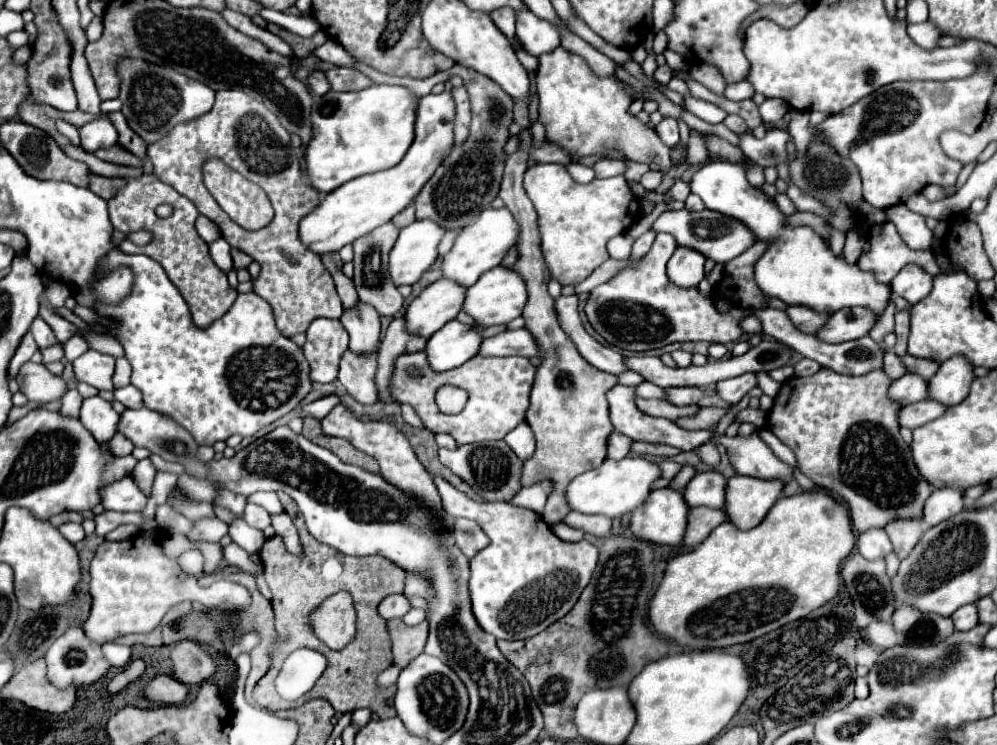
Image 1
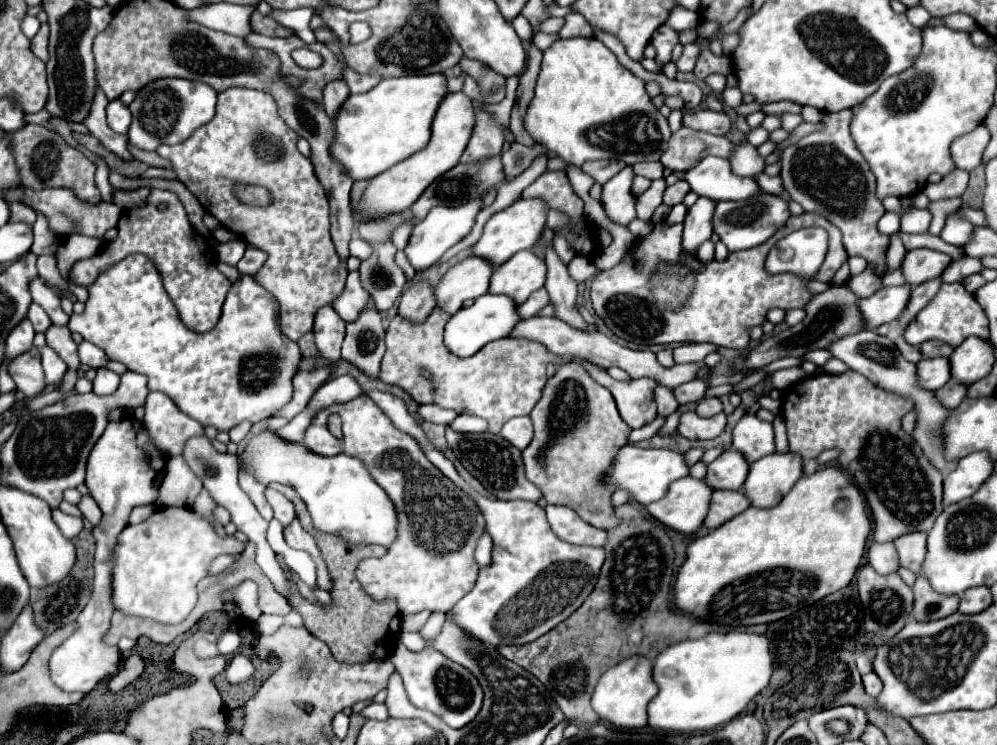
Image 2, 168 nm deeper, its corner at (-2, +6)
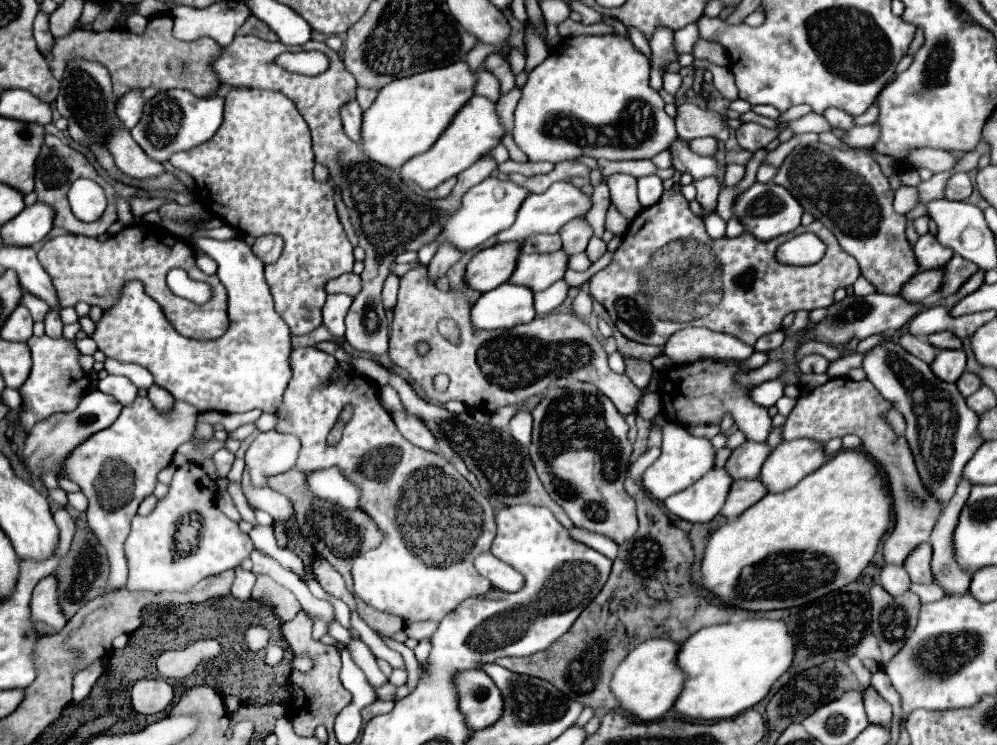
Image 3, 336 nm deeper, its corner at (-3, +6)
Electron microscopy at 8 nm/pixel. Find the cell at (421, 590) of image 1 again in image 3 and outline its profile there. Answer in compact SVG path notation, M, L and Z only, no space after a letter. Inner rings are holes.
M313 346L297 348L291 352L293 376L283 394L283 404L277 410L277 414L289 412L289 418L281 420L277 424L277 430L299 436L301 452L295 466L297 470L311 472L311 470L339 466L345 472L345 476L361 484L359 486L363 492L361 504L365 504L367 514L377 522L379 530L383 532L383 542L377 550L371 550L355 558L351 570L355 582L355 594L369 606L387 614L395 614L405 622L441 620L447 612L457 608L465 598L475 594L485 594L491 588L491 582L475 570L473 560L477 554L487 552L495 538L493 506L453 468L449 460L441 458L439 454L413 446L409 440L405 440L399 434L391 416L379 404L377 384L361 376L345 374L335 384L323 386L323 366L335 366L335 364L337 364L335 356ZM345 404L351 404L353 412L359 414L359 424L347 424L343 429L341 442L337 446L329 446L325 442L327 434L333 428L335 418L339 418L339 412Z

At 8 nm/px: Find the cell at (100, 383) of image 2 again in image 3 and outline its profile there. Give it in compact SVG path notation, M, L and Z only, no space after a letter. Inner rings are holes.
M107 374L107 376L97 380L97 388L101 392L111 394L113 398L117 398L123 406L129 406L137 398L137 388L127 378L123 378L123 376Z

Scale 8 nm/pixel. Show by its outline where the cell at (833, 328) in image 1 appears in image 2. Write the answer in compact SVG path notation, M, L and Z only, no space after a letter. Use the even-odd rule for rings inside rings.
M896 286L896 288L882 288L870 298L862 298L858 302L858 308L864 316L866 328L878 328L880 324L892 322L904 312L904 304L908 304L908 296L912 292L912 286Z

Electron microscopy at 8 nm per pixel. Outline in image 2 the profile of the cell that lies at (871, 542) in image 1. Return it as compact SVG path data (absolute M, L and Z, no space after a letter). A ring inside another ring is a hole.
M872 542L870 546L870 552L868 552L868 562L870 566L882 574L882 576L888 576L888 574L894 574L898 568L900 568L900 562L898 562L898 554L896 554L896 548L894 544L878 544L878 542Z

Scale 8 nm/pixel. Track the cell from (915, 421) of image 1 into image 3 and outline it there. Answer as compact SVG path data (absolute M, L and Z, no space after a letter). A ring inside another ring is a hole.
M963 372L963 376L957 380L957 388L963 396L971 396L979 386L981 386L979 376L971 374L971 372Z

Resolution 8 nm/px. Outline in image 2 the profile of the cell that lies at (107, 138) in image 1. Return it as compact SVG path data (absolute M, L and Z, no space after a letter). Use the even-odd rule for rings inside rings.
M112 100L106 108L108 112L108 124L114 132L118 134L126 134L128 128L130 128L130 122L132 122L132 114L128 110L126 104L122 104L120 100Z

